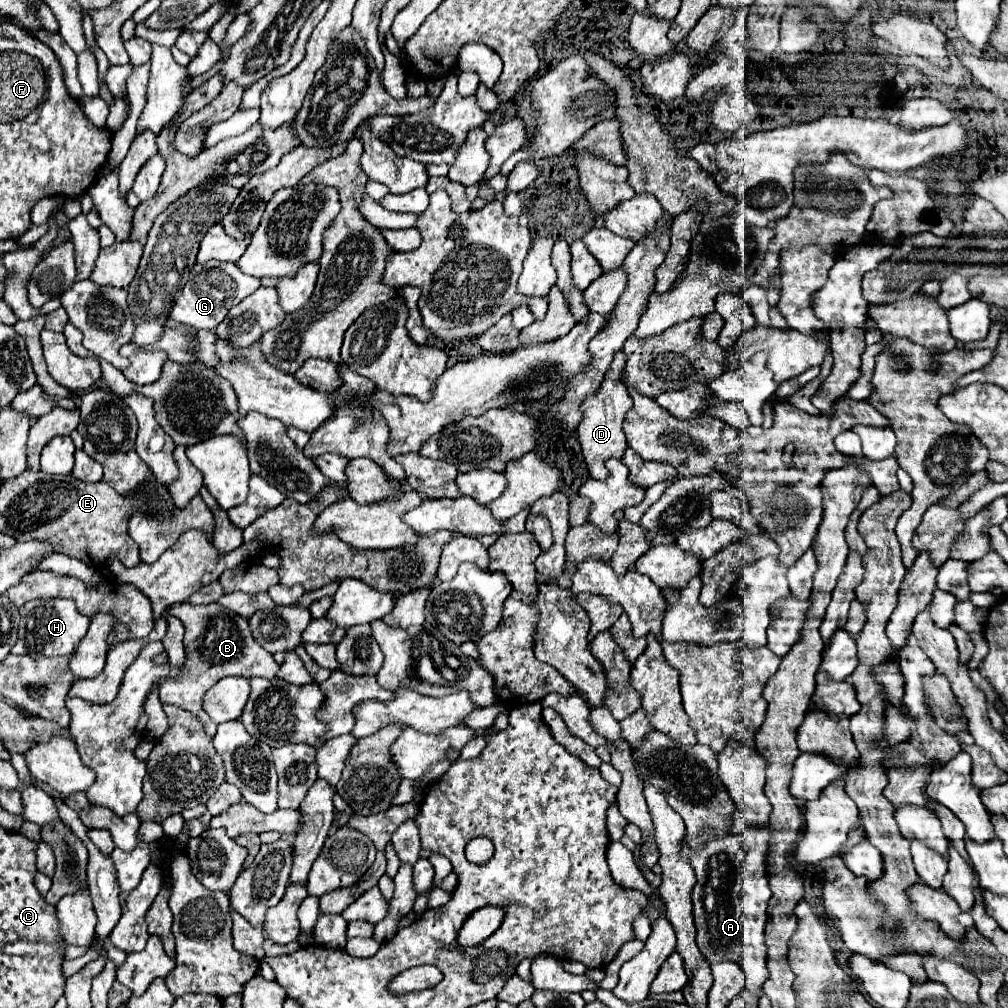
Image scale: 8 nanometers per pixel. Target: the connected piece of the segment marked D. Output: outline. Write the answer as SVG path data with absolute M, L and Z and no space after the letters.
M616 353L616 361L612 361L608 373L604 375L604 381L602 381L596 397L588 397L582 403L584 419L578 425L578 441L582 445L584 463L586 463L592 479L606 479L608 477L606 461L610 457L620 459L624 449L628 447L626 435L622 429L622 421L624 421L625 413L630 410L633 403L628 391L624 389L624 383L620 381L622 369L624 369L624 353Z

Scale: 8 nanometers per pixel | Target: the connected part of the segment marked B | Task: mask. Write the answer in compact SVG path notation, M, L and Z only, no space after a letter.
M178 603L172 607L172 615L178 617L186 627L184 645L188 649L188 657L186 657L188 673L184 673L184 677L178 677L176 681L164 681L164 685L160 685L160 701L196 713L200 717L200 721L204 721L206 733L210 737L214 737L218 725L208 719L208 713L202 707L202 697L206 695L206 691L228 675L246 677L246 679L250 679L250 677L274 679L276 673L280 671L280 665L252 637L248 619L228 613L228 609L220 607L218 603L212 603L212 605Z

